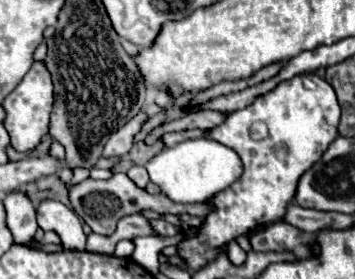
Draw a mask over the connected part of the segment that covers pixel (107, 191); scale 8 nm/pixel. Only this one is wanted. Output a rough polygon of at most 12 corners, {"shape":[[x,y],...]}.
{"shape":[[126,174],[86,178],[68,190],[92,232],[144,208],[206,216],[208,204],[178,204],[140,190]]}

